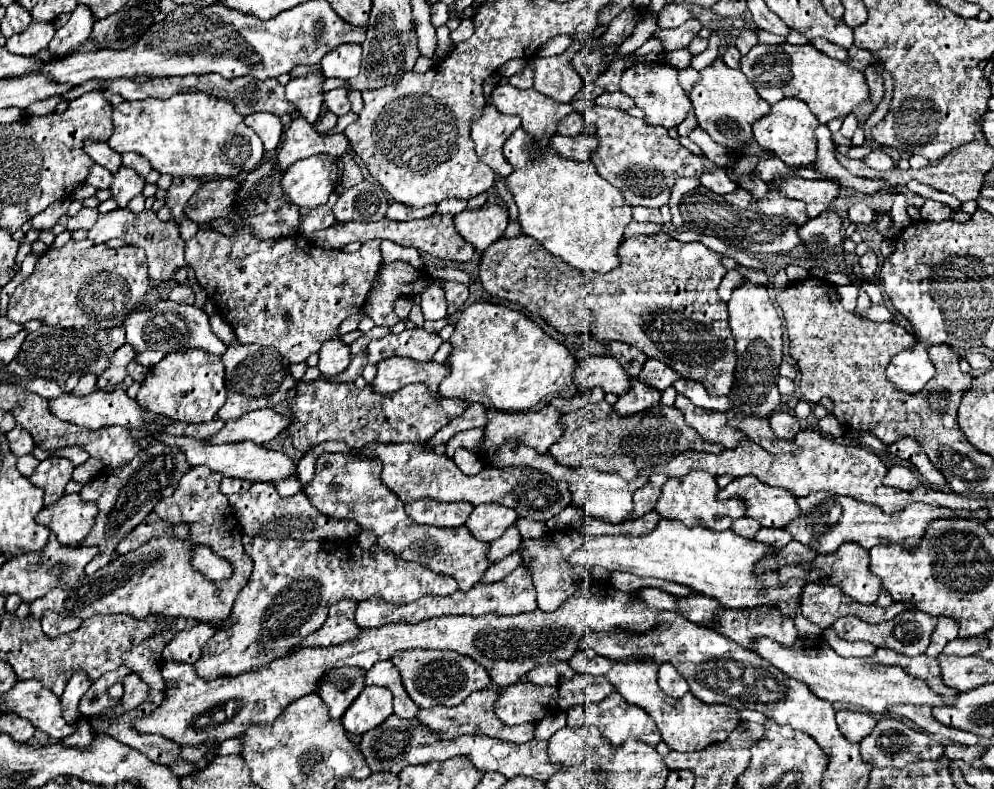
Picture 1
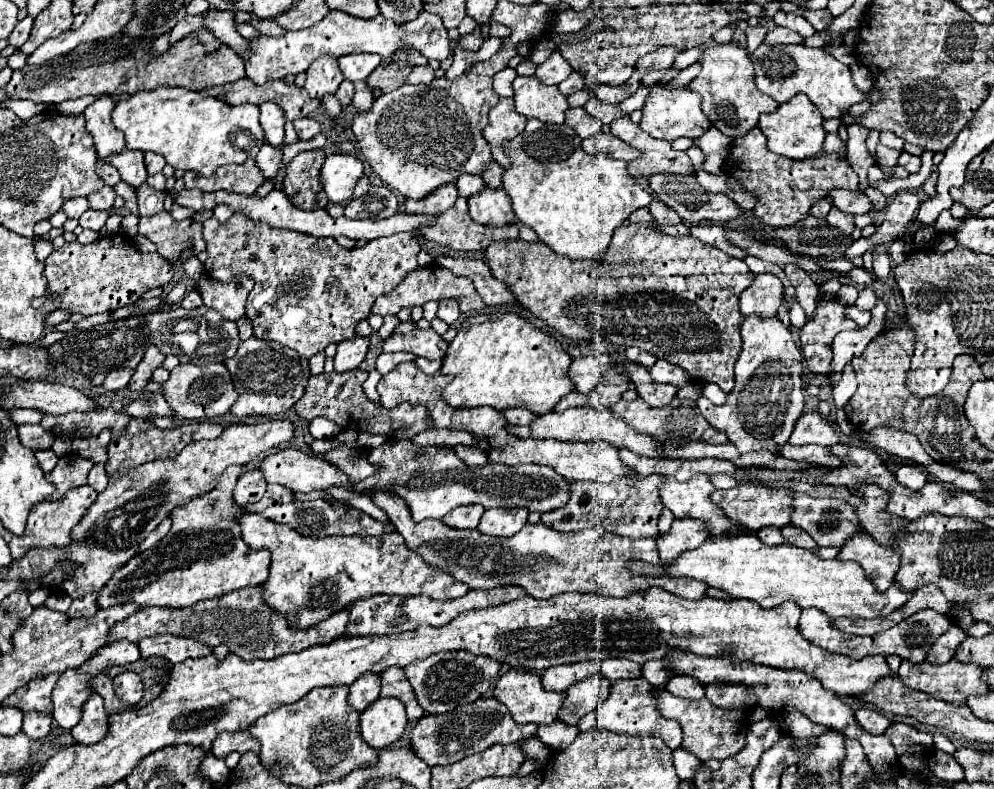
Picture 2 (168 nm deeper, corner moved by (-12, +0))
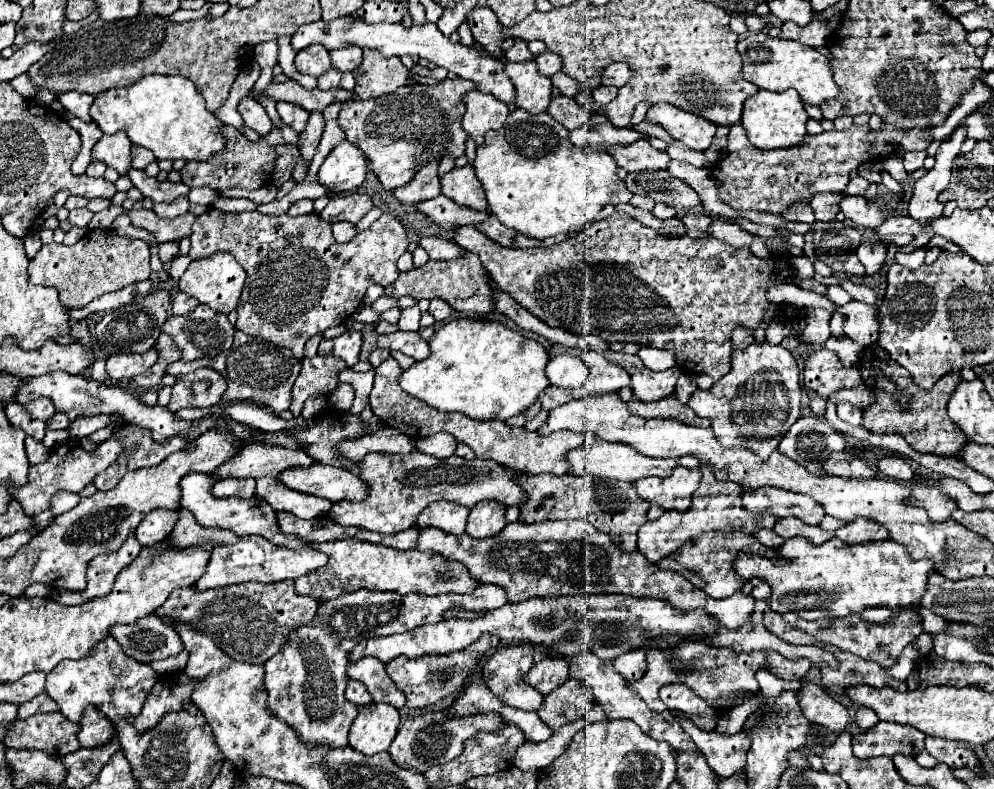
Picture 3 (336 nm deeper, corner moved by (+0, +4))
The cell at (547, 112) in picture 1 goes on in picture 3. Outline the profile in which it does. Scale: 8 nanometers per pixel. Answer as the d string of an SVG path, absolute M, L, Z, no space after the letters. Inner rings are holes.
M535 60L525 62L507 62L505 74L513 80L517 90L517 106L539 114L547 110L547 104L552 98L552 84L550 78L539 74Z

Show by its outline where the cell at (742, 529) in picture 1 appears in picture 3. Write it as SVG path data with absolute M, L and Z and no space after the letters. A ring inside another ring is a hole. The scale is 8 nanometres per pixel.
M763 530L763 532L757 532L757 534L755 534L755 538L757 538L763 546L767 546L767 548L779 548L779 546L785 542L785 538L777 536L773 530Z

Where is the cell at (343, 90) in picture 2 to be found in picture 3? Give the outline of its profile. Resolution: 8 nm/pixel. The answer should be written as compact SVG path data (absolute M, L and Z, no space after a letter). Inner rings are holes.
M329 68L327 72L323 72L317 78L317 86L321 90L331 90L331 88L337 88L339 86L339 80L341 80L341 72L337 68Z

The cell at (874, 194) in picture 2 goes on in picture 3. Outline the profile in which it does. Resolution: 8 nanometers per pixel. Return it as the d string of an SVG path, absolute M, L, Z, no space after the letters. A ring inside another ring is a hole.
M855 176L855 178L851 178L851 182L847 184L847 188L845 188L845 194L847 196L853 196L853 194L863 194L865 190L867 190L867 186L869 186L869 182L865 180L865 178L861 178L861 176Z

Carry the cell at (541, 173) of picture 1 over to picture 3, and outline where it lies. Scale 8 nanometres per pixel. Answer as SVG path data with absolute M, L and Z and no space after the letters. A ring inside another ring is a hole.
M513 110L505 124L499 130L491 130L485 136L485 144L477 146L477 156L473 160L475 176L479 178L489 210L499 218L501 224L523 232L533 238L549 238L567 232L581 232L585 224L593 222L595 214L607 204L621 204L631 200L631 192L625 188L623 180L617 176L617 164L611 154L597 150L579 150L575 146L567 146L569 132L557 120L553 120L547 112L529 114L525 110Z

